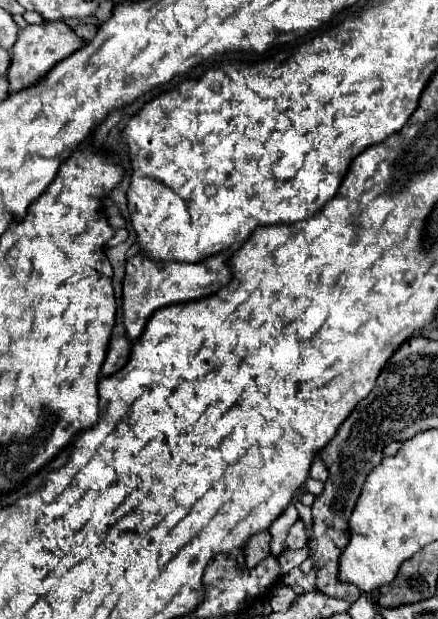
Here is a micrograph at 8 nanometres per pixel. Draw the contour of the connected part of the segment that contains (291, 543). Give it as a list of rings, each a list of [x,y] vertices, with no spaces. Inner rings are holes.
[[[302,520],[294,522],[294,526],[290,528],[288,532],[288,540],[286,540],[286,548],[292,548],[292,550],[298,550],[298,548],[304,548],[308,544],[308,534],[302,526]]]

